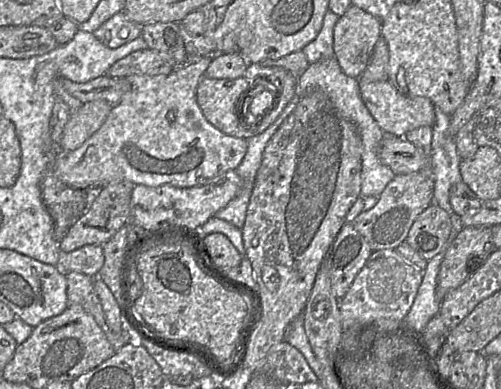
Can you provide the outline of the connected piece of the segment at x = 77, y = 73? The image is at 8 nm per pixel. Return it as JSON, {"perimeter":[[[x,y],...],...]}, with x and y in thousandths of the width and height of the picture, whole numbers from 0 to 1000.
{"perimeter":[[[154,77],[142,105],[128,116],[116,116],[98,136],[106,136],[110,157],[124,157],[110,165],[110,180],[120,198],[154,213],[172,213],[192,198],[214,190],[218,175],[230,159],[259,136],[293,123],[295,116],[281,93],[236,123],[222,126],[202,111],[186,85]]]}

